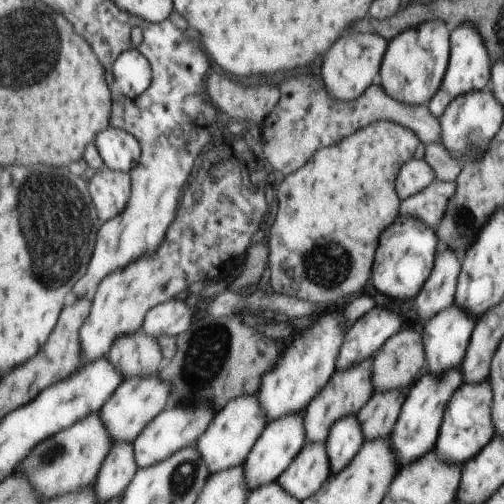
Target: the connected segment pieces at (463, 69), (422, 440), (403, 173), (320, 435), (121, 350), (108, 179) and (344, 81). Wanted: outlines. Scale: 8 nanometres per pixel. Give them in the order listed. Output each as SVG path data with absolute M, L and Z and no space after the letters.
M468 21L456 23L452 32L451 48L448 70L427 106L429 114L437 119L443 114L448 104L453 99L457 99L457 96L465 95L467 92L477 92L477 90L486 87L491 75L492 65L489 62L488 48L485 42L481 40L481 34L477 32L477 28L473 28Z
M457 366L457 368L451 368L439 376L433 376L428 371L423 371L406 389L404 406L401 407L400 412L401 420L397 419L397 428L393 427L393 436L389 435L393 456L397 456L399 466L414 462L433 448L433 442L435 442L437 434L440 434L441 414L447 410L445 404L448 404L448 400L459 390L463 382L461 366Z
M409 159L399 170L395 180L395 190L401 200L428 186L436 179L432 166L423 159Z
M365 360L365 364L359 364L357 368L339 372L337 376L333 376L333 384L329 384L329 388L325 388L325 392L320 392L312 400L312 403L305 410L305 432L307 432L308 442L326 442L329 438L333 425L345 416L354 416L359 412L360 408L365 406L365 402L371 398L371 384L369 384L369 362Z
M141 330L121 336L112 348L109 360L123 378L147 378L160 374L166 363L159 338L147 336Z
M105 168L89 181L91 198L103 223L116 218L128 207L131 196L131 174Z
M375 34L343 36L337 42L337 48L333 48L333 52L329 52L329 56L325 56L323 70L321 70L329 94L341 102L357 99L377 76L377 70L379 70L379 64L382 63L381 58L384 58L383 52L385 51L385 40Z

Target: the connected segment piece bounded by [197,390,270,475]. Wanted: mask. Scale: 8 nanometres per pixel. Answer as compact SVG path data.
M261 390L255 394L233 398L223 410L216 413L208 431L201 436L197 446L205 464L209 466L211 475L244 464L253 446L270 423L265 410L261 408L260 392Z

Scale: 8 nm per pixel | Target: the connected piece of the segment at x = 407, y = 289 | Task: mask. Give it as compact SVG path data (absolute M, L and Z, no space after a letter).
M411 216L397 218L389 232L381 236L381 248L377 248L377 264L372 266L373 286L379 294L383 294L389 300L407 302L417 296L417 292L427 276L432 272L433 254L437 244L436 233L433 229L427 228L423 222Z

